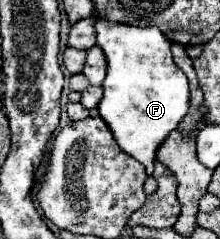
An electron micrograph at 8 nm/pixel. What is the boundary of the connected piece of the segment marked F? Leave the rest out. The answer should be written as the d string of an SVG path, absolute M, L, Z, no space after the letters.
M95 19L97 45L107 57L103 99L97 109L111 129L123 153L137 159L153 173L153 161L161 143L183 121L189 109L189 85L185 73L175 65L171 41L157 27L131 27Z

